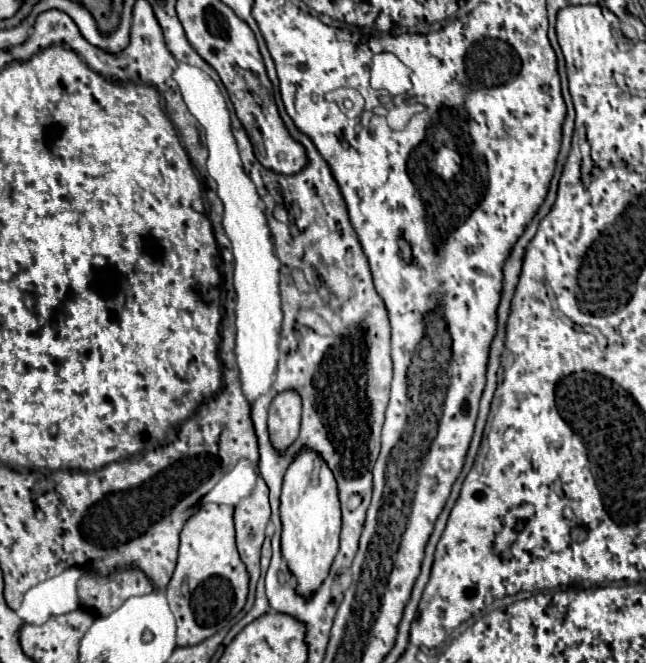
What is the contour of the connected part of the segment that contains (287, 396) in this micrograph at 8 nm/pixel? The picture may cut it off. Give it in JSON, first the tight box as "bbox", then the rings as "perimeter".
{"bbox":[268,390,302,450],"perimeter":[[[284,390],[272,400],[268,414],[268,430],[272,444],[278,450],[290,446],[296,440],[300,428],[300,412],[302,400],[296,390]]]}

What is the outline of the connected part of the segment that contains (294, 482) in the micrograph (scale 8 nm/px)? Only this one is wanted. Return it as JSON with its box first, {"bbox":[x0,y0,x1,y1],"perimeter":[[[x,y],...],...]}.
{"bbox":[280,448,340,596],"perimeter":[[[302,448],[284,474],[280,516],[282,516],[282,556],[288,560],[290,572],[298,580],[298,592],[310,596],[318,584],[328,576],[330,564],[338,554],[340,538],[340,500],[334,474],[324,468],[320,472],[320,484],[312,486],[310,474],[314,468],[314,450]]]}

